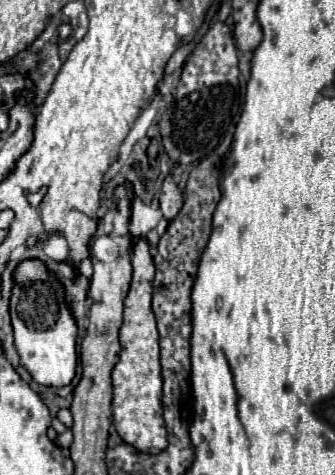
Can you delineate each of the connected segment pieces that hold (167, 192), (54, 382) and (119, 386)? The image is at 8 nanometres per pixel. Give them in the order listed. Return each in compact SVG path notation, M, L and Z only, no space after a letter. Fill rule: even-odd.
M168 174L168 176L164 178L162 194L160 194L160 210L162 210L164 218L166 218L166 220L172 220L172 218L180 212L182 202L184 202L182 192L180 192L180 188L176 186L176 182L172 180L172 176Z
M38 258L22 260L14 272L14 288L10 296L10 318L14 330L14 348L20 364L32 378L50 388L60 388L72 382L76 374L76 334L78 326L66 302L66 290L56 276Z
M140 238L132 250L132 282L124 300L124 324L120 328L120 360L112 372L114 400L112 422L118 436L138 452L158 454L166 448L166 426L162 418L162 368L160 368L160 338L156 318L150 306L154 260L148 250L148 240Z

